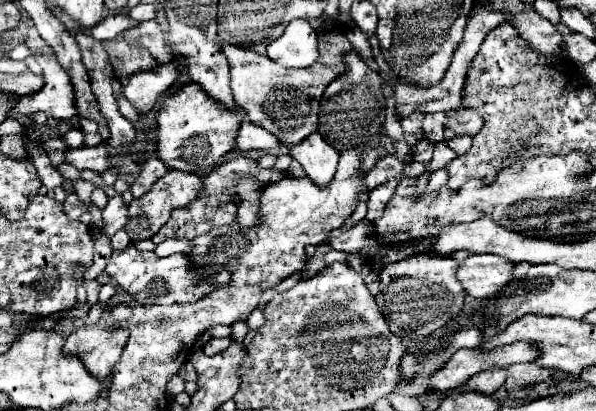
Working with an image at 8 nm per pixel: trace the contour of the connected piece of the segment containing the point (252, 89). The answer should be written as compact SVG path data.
M331 20L317 28L319 32L319 58L309 68L285 68L273 62L267 56L257 52L239 48L239 46L221 46L221 52L229 60L231 66L231 92L241 110L249 116L249 120L271 134L281 138L283 146L295 146L311 132L317 130L317 112L323 90L331 80L345 72L345 64L341 62L341 54L355 50L343 34L343 26Z

